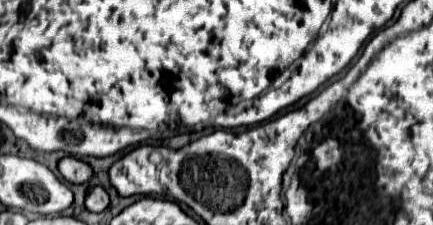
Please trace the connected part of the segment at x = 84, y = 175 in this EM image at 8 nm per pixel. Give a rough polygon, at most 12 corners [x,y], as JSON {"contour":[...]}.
{"contour":[[62,158],[58,170],[72,184],[90,180],[92,168],[74,158]]}

